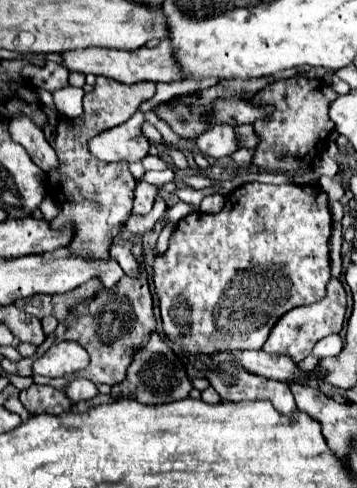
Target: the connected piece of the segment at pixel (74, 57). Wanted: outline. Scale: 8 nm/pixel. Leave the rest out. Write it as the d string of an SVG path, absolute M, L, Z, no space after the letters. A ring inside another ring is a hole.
M166 39L160 41L158 47L148 49L148 47L140 47L134 51L120 51L120 49L104 49L104 47L86 47L86 49L76 49L76 51L64 51L60 53L62 57L62 65L72 73L94 73L94 75L104 75L108 79L116 79L120 83L138 83L138 81L180 81L182 75L172 59L172 49L170 43Z

